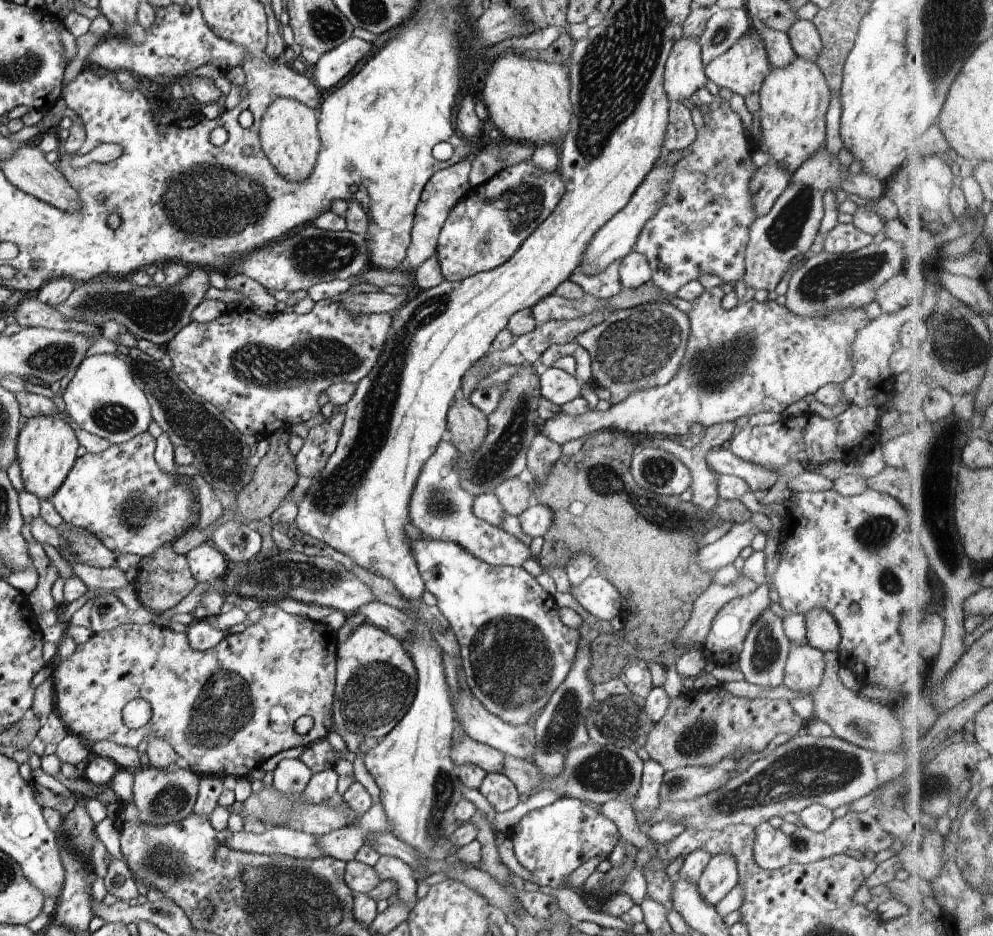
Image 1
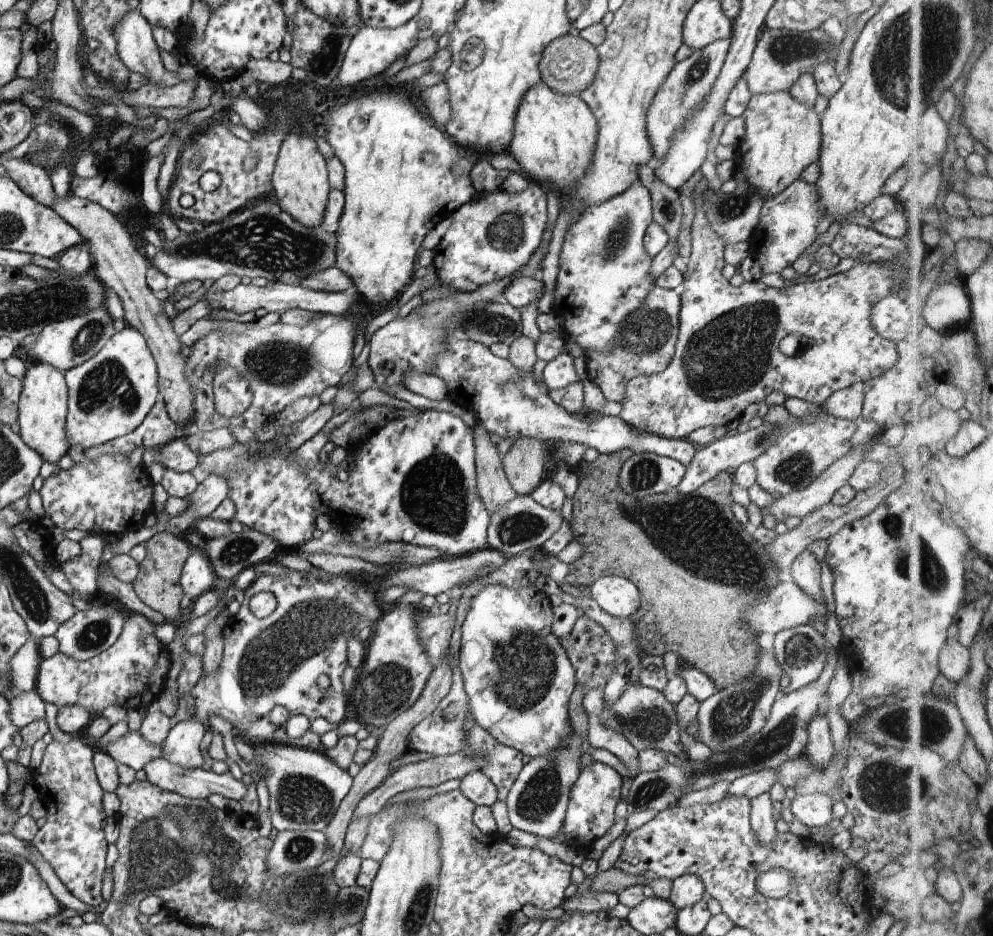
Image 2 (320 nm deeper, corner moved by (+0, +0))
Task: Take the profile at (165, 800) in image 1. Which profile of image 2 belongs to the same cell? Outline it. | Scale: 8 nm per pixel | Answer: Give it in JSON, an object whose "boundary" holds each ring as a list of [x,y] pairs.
{"boundary":[[[183,720],[169,731],[163,744],[163,756],[181,767],[206,767],[208,758],[200,752],[200,741],[206,727],[197,720]]]}

